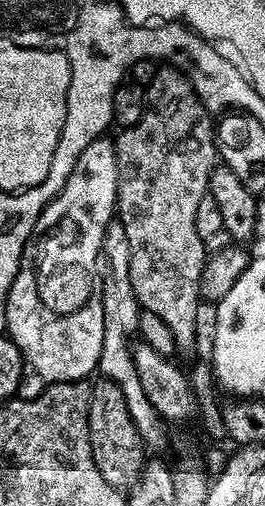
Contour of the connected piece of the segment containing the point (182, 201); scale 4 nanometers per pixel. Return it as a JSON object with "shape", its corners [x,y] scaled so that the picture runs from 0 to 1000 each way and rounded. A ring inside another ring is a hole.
{"shape":[[[645,128],[604,130],[589,150],[577,152],[574,164],[547,178],[555,184],[555,219],[532,231],[532,239],[517,239],[517,247],[498,251],[460,253],[445,261],[449,269],[430,269],[426,275],[434,308],[442,310],[442,334],[449,336],[449,348],[442,350],[442,389],[449,391],[442,433],[472,453],[472,468],[487,468],[487,547],[502,563],[502,579],[517,587],[528,609],[592,619],[592,625],[608,626],[608,632],[638,642],[638,652],[653,658],[653,670],[675,690],[694,690],[694,686],[721,690],[736,684],[743,607],[758,597],[751,557],[762,551],[766,524],[789,506],[785,492],[766,490],[777,488],[774,476],[743,460],[743,405],[758,405],[766,391],[785,385],[796,342],[819,328],[819,259],[804,249],[800,221],[770,211],[694,142]]]}

